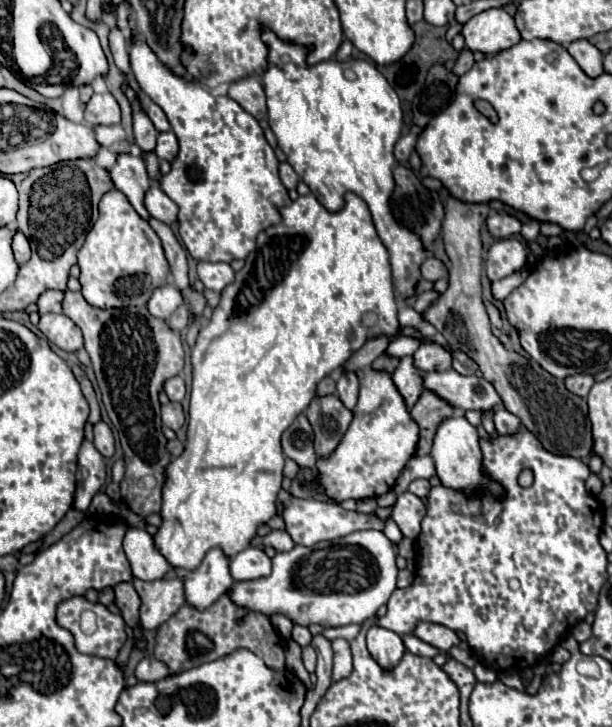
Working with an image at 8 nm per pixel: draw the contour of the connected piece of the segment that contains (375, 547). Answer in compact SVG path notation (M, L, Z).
M356 531L330 543L314 547L296 545L288 553L276 553L272 575L266 579L234 583L230 597L234 603L262 611L264 615L284 613L294 623L320 623L340 627L362 623L388 603L397 587L398 568L394 547L380 531Z

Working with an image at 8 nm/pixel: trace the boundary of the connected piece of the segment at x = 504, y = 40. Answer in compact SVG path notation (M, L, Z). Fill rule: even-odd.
M492 7L474 15L462 27L462 35L470 51L482 51L484 55L500 53L520 41L514 19L502 7Z

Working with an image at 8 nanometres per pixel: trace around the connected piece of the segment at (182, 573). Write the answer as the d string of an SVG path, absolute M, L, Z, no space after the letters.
M214 547L206 553L202 563L192 569L174 569L164 578L180 577L184 581L186 601L194 607L210 607L220 595L224 595L234 579L228 573L228 557L220 547Z

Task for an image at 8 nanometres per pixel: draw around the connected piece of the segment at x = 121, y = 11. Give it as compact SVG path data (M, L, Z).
M128 1L122 2L117 9L116 24L124 33L125 37L130 37L130 29L128 27L128 15L133 13L133 9Z

